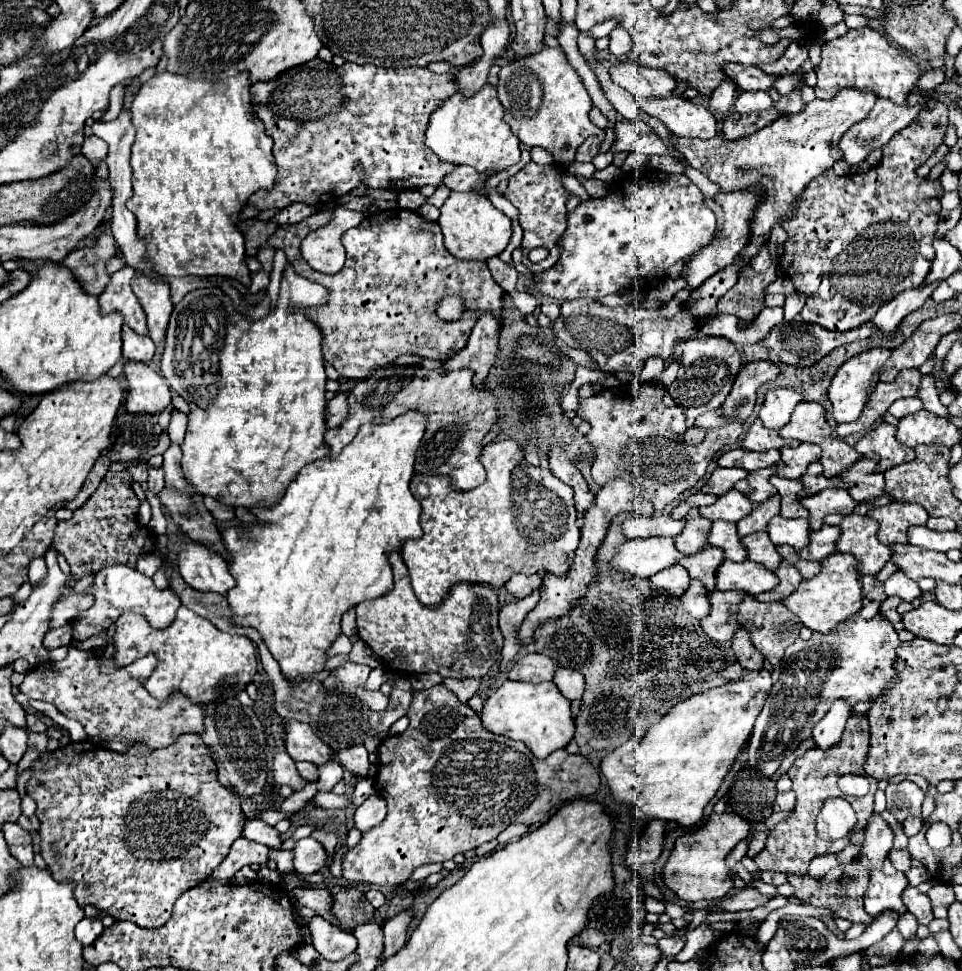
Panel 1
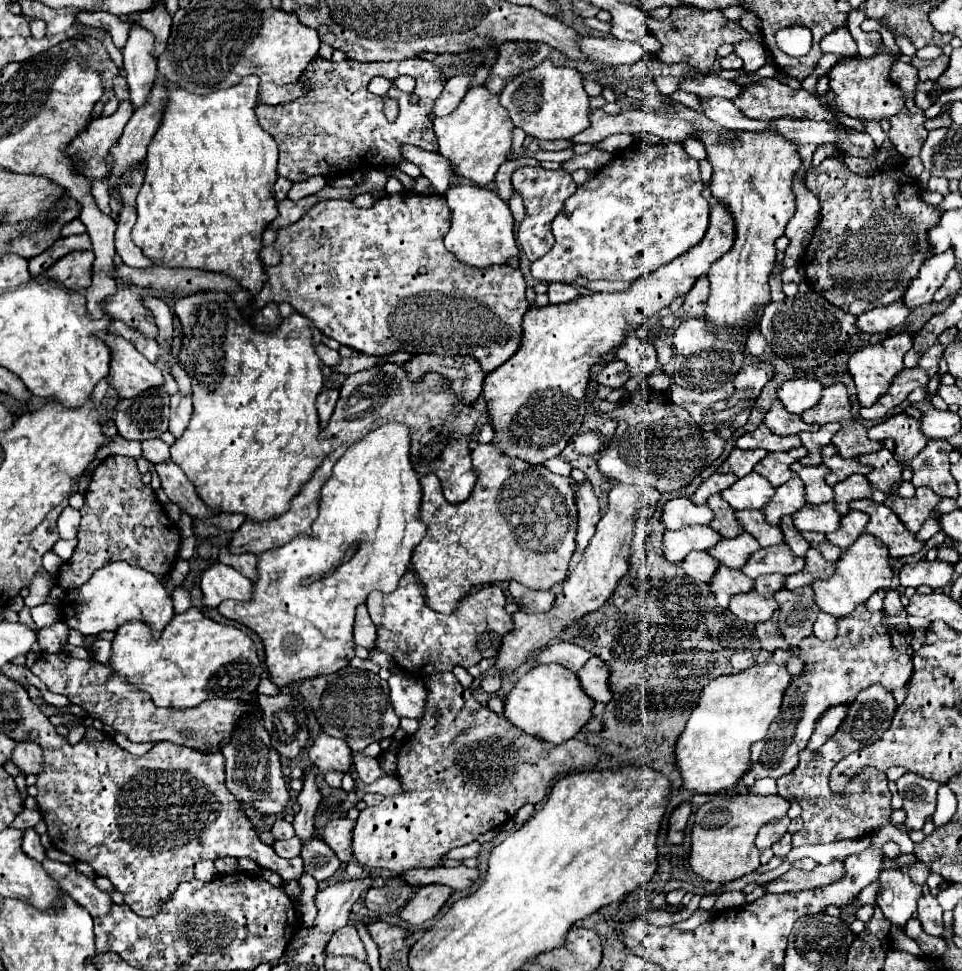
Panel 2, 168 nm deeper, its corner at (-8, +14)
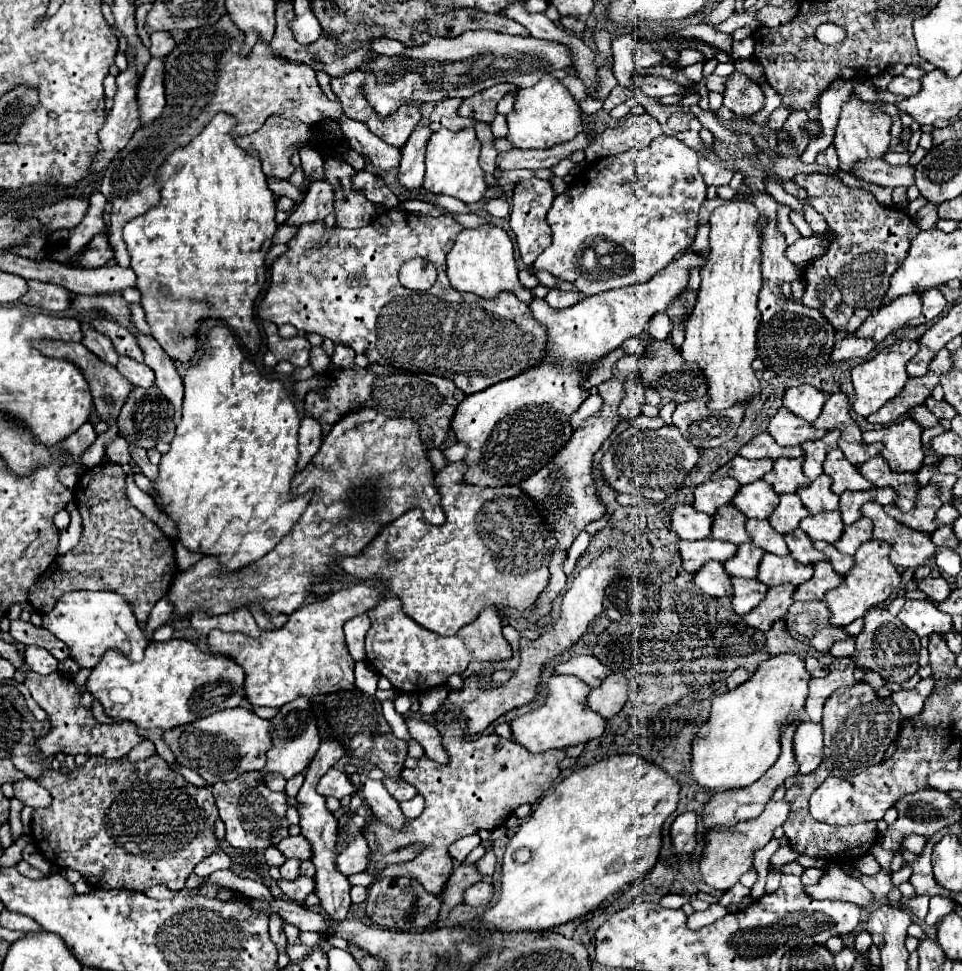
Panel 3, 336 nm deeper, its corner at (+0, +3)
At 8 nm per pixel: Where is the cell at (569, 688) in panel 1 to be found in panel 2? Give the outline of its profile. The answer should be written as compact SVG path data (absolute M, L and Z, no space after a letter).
M601 658L589 660L589 664L585 664L585 668L581 668L581 672L577 672L583 690L595 702L603 702L603 704L607 704L613 698L613 692L609 688L609 674L611 674L611 670Z

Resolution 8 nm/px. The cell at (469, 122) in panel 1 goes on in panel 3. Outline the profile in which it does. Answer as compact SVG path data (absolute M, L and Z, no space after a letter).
M473 125L461 131L449 131L449 129L435 131L427 143L423 189L429 193L443 193L457 197L465 203L483 199L487 191L487 183L485 183L485 171L479 165L479 151L481 151L481 143L475 135Z

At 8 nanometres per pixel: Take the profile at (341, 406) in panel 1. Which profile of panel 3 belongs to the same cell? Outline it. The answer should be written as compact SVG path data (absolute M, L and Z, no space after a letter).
M303 417L301 429L299 429L299 463L297 463L297 469L303 469L311 461L311 457L319 451L319 445L321 445L321 425L311 417Z

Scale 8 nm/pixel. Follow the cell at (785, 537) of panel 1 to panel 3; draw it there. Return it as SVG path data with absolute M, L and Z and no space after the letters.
M839 511L833 513L819 513L819 515L809 515L801 519L799 527L813 539L813 541L825 541L825 543L835 543L843 535L843 521Z

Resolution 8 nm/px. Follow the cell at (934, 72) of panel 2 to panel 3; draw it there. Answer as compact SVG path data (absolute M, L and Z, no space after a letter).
M905 75L893 77L893 81L887 85L887 91L895 93L895 95L903 95L903 97L917 95L919 89L921 89L921 81L919 79L907 79Z

